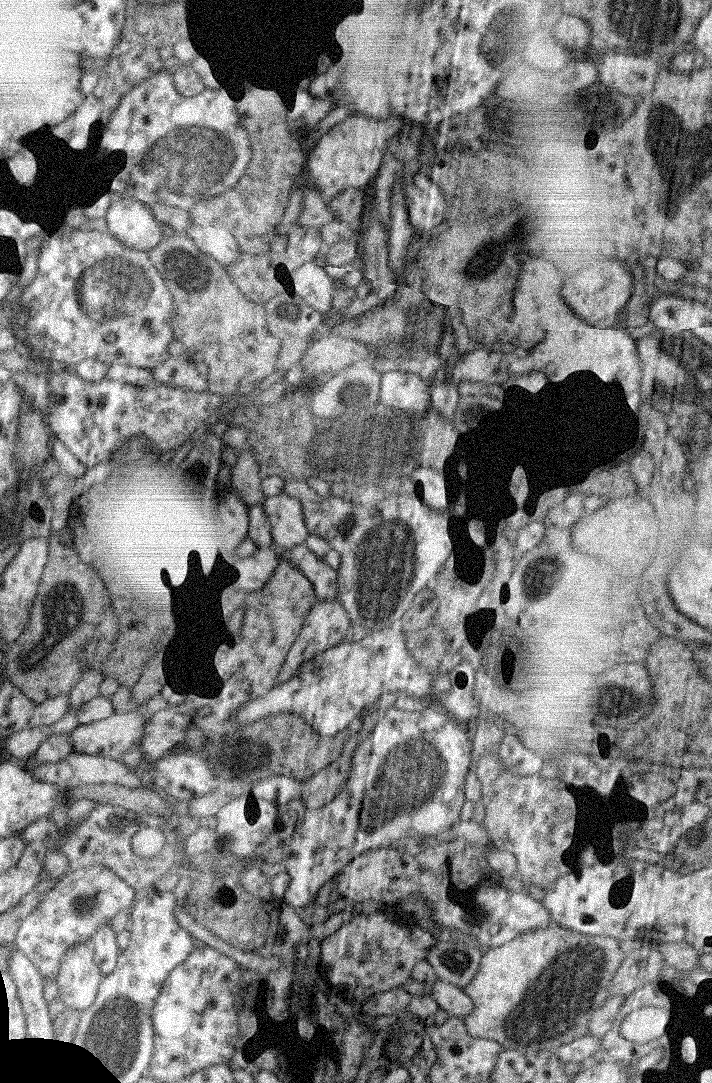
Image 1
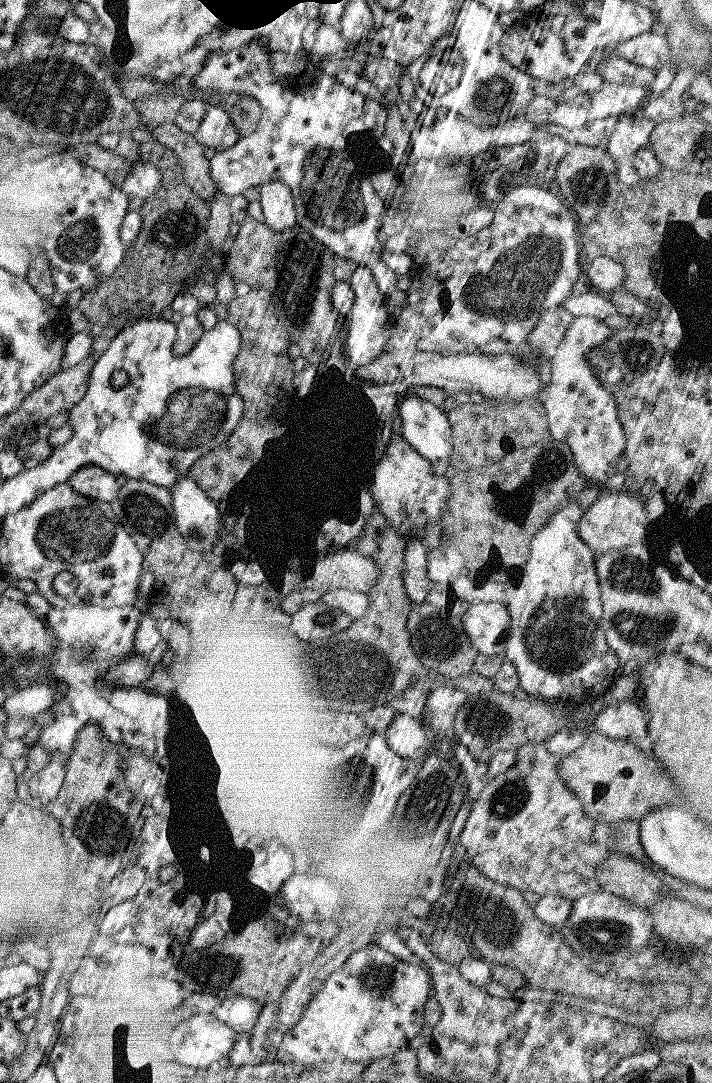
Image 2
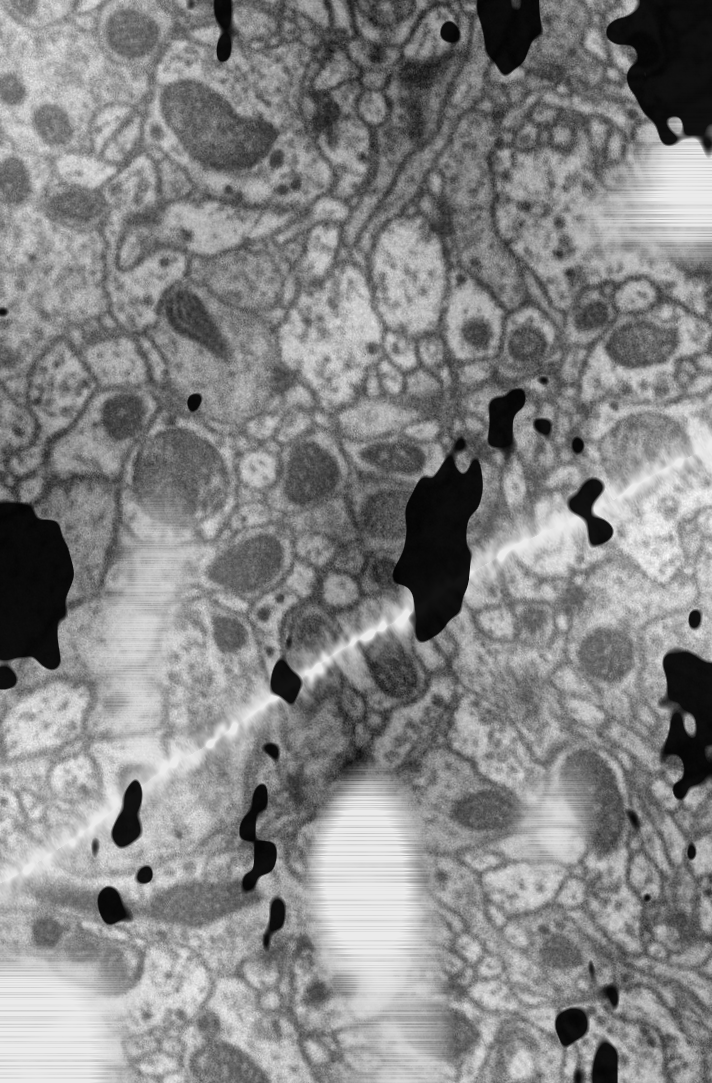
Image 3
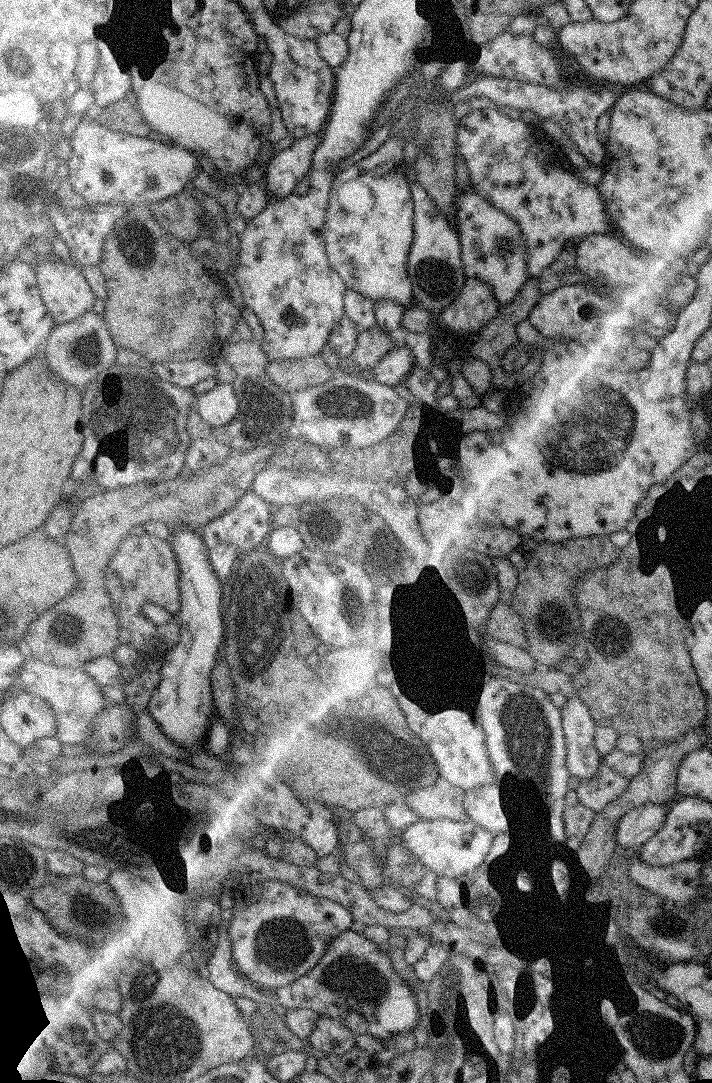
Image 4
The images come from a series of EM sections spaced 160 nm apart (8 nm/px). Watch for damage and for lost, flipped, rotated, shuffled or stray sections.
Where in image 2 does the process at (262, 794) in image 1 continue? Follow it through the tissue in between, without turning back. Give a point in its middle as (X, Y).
(241, 1014)

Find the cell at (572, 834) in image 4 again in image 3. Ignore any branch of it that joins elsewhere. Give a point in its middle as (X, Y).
(644, 879)

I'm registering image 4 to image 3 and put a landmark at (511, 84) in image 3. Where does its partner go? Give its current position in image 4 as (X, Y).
(475, 32)

